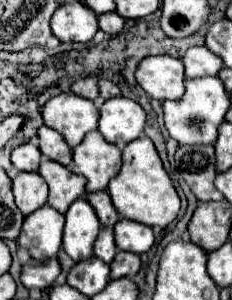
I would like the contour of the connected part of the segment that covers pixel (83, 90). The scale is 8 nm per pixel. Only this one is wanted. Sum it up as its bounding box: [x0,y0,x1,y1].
[71,76,99,100]

